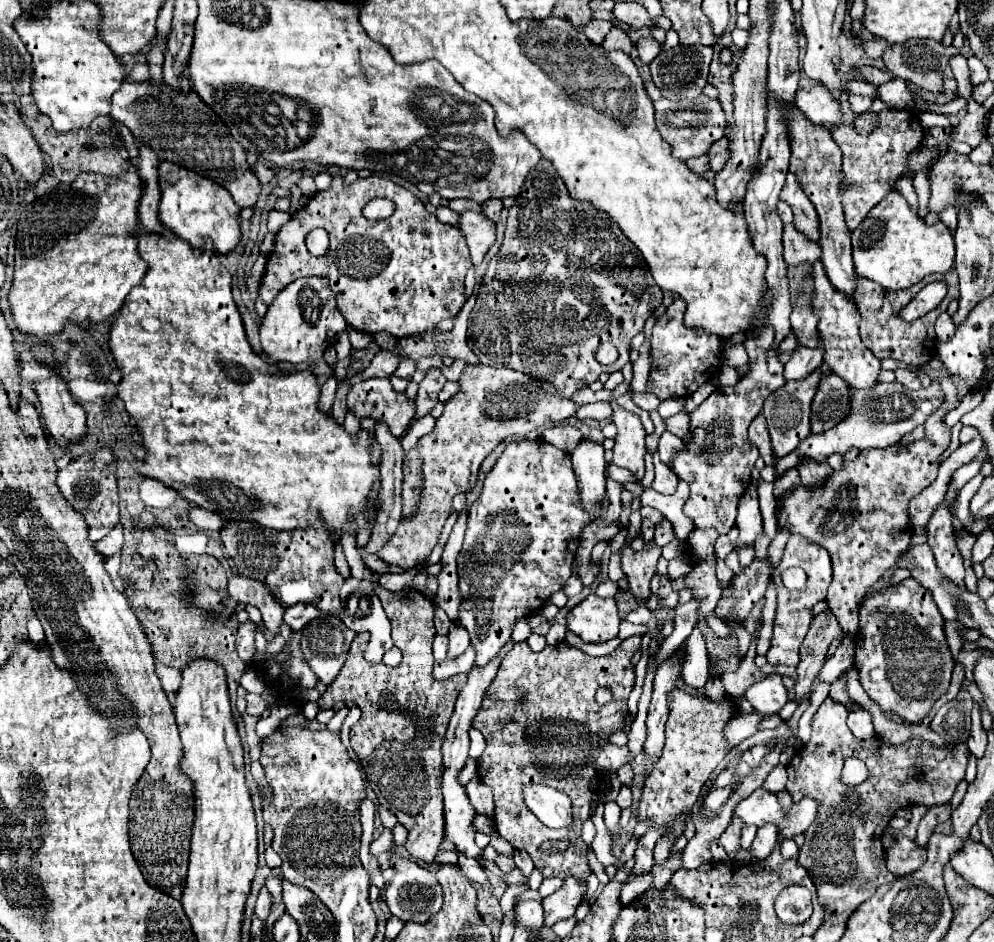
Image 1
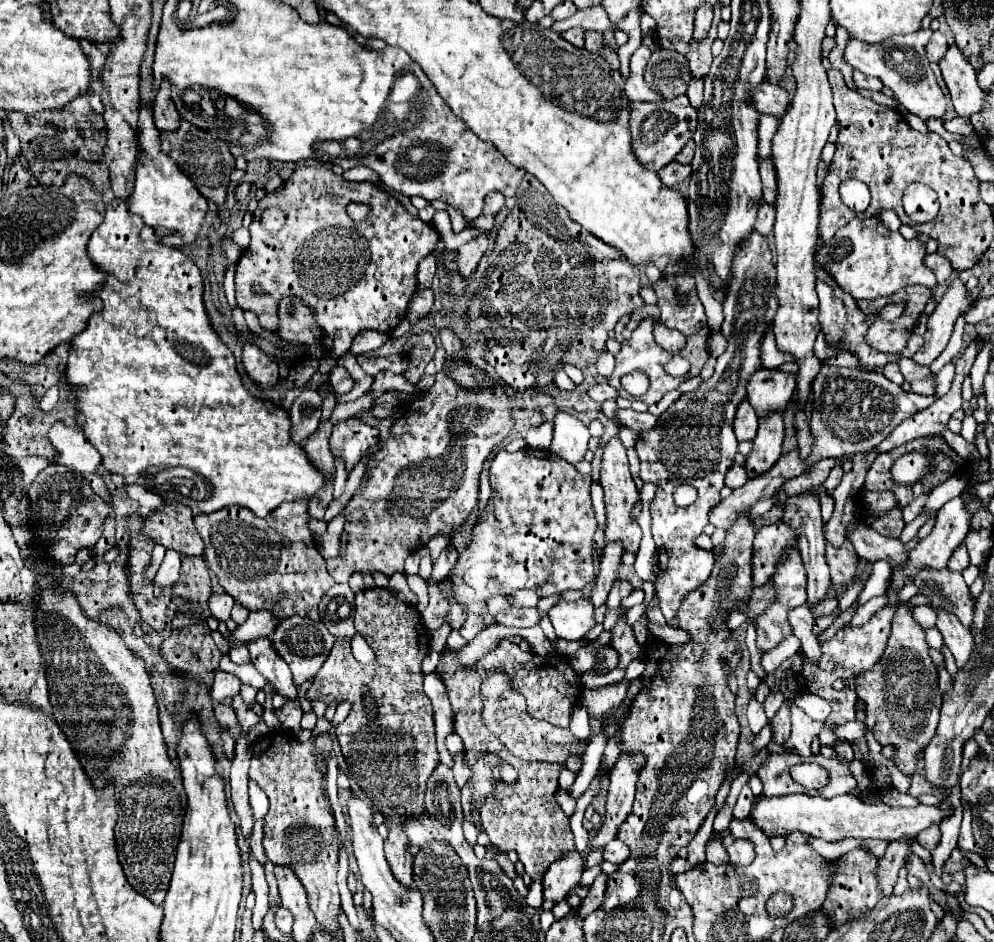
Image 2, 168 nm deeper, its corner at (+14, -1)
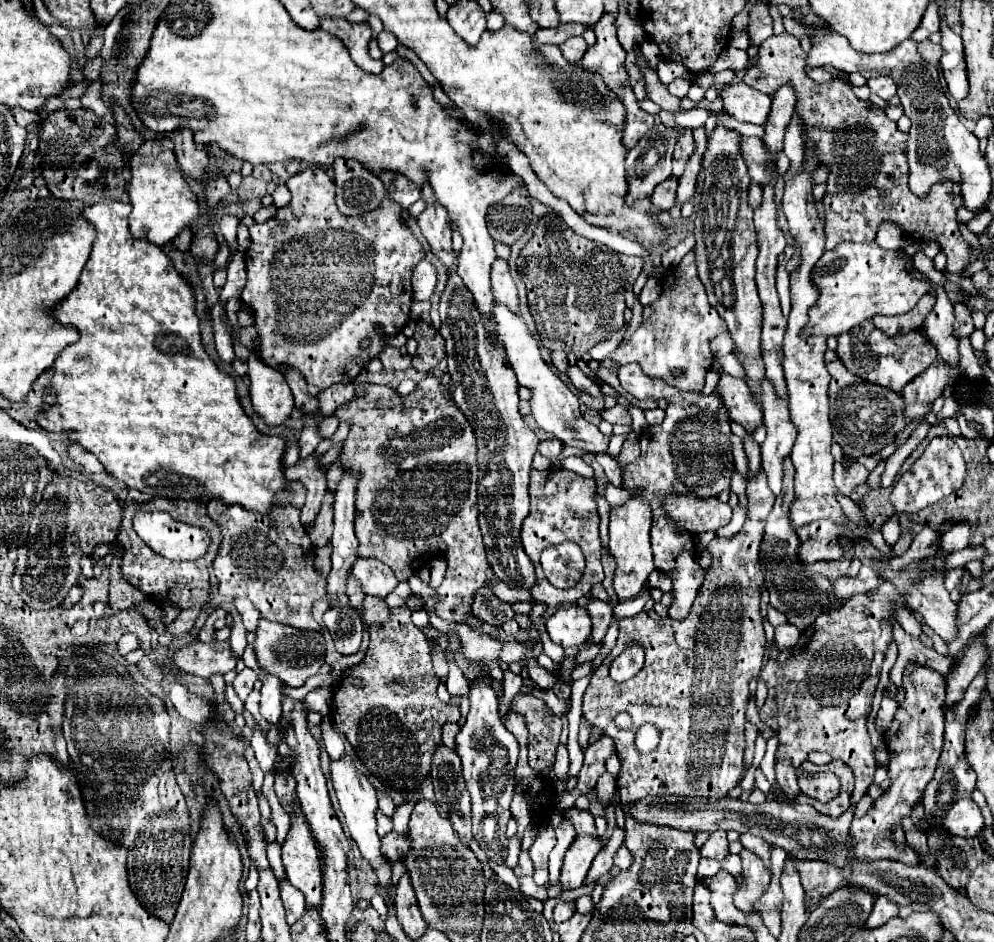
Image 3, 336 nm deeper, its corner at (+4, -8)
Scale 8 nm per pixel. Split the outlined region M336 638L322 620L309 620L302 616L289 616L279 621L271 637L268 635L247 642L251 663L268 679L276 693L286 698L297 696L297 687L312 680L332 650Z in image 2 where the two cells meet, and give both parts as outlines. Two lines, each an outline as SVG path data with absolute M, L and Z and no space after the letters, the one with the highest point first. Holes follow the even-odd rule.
M289 616L279 621L271 634L271 643L279 657L284 659L294 680L294 685L300 686L312 680L332 650L336 638L332 636L322 620L309 620L302 616Z
M264 635L249 640L247 648L251 663L268 679L268 683L274 686L275 692L286 698L295 698L297 685L294 685L290 667L286 665L284 659L279 657L271 643L271 637Z

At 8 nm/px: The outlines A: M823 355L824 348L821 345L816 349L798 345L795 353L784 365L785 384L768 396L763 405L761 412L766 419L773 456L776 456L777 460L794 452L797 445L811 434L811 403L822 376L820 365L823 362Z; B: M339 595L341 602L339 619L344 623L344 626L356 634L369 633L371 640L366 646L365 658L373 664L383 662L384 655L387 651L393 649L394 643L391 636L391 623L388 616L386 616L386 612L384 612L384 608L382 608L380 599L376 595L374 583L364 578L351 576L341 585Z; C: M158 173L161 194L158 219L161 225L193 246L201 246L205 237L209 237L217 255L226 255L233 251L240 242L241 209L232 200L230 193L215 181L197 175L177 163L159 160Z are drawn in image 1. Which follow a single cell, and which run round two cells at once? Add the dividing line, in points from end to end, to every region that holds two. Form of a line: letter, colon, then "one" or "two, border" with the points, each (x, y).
A: two, border (819, 368), (802, 379), (790, 380), (785, 384)
B: one
C: one

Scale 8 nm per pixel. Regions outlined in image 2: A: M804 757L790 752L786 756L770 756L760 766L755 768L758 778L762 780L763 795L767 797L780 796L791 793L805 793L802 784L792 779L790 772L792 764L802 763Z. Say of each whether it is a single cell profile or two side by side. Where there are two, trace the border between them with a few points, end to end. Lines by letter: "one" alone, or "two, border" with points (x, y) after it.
A: one

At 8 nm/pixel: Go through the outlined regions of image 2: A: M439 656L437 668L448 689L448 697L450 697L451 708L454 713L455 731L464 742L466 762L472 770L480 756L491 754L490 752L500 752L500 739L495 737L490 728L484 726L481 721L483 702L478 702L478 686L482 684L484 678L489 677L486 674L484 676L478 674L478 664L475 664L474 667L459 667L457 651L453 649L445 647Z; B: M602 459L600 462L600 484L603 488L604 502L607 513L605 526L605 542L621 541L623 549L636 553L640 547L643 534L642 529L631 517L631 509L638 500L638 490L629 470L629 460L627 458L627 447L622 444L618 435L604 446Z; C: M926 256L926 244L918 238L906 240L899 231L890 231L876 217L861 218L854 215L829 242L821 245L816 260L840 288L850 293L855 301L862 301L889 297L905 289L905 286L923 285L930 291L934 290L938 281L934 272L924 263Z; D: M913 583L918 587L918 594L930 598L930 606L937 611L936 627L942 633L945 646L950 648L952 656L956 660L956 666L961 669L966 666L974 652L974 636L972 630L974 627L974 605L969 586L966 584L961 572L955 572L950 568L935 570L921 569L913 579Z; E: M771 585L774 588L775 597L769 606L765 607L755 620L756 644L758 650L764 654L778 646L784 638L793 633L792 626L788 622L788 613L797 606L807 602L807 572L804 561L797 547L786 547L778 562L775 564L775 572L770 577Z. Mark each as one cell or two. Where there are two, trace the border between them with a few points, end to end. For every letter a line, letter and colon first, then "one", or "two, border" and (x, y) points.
A: one
B: one
C: one
D: two, border (936, 610), (943, 609), (952, 613), (970, 631)
E: one

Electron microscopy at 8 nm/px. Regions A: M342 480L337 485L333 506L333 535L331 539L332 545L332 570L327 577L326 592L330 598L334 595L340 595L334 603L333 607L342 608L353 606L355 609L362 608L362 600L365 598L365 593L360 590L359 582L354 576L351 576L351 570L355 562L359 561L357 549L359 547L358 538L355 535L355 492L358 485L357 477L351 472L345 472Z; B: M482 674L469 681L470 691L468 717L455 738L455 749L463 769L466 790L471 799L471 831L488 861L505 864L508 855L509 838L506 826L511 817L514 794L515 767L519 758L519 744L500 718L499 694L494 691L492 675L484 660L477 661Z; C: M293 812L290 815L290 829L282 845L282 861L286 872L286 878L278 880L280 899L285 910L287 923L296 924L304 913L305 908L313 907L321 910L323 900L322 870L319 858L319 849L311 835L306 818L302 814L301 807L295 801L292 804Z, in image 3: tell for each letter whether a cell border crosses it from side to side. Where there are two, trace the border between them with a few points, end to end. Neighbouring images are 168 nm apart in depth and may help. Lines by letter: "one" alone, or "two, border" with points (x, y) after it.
A: two, border (350, 575), (346, 579), (346, 593), (351, 605)
B: one
C: two, border (286, 877), (303, 894), (304, 902), (308, 906)

